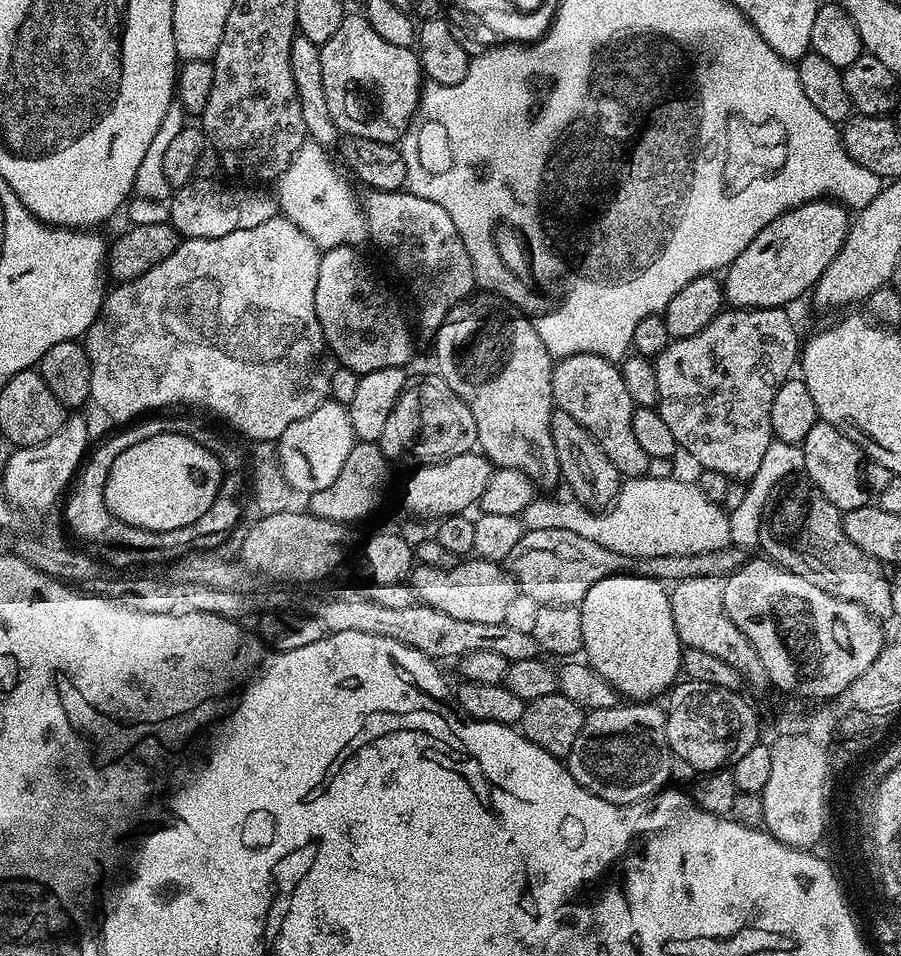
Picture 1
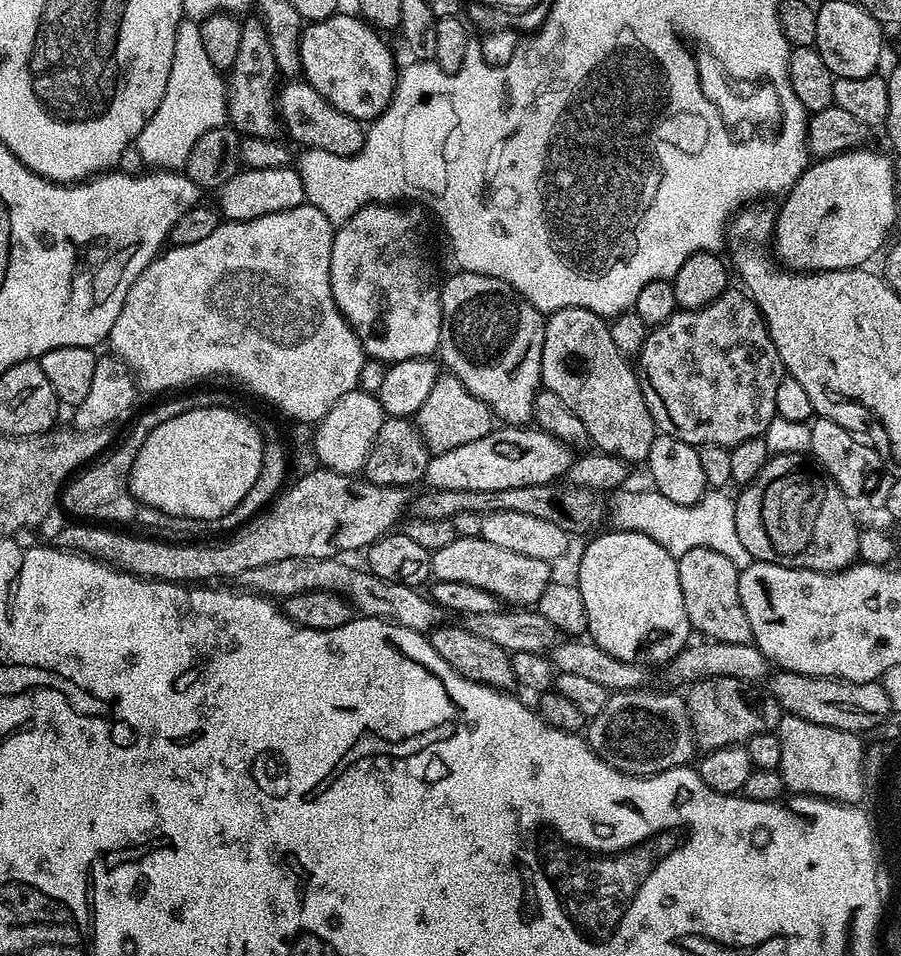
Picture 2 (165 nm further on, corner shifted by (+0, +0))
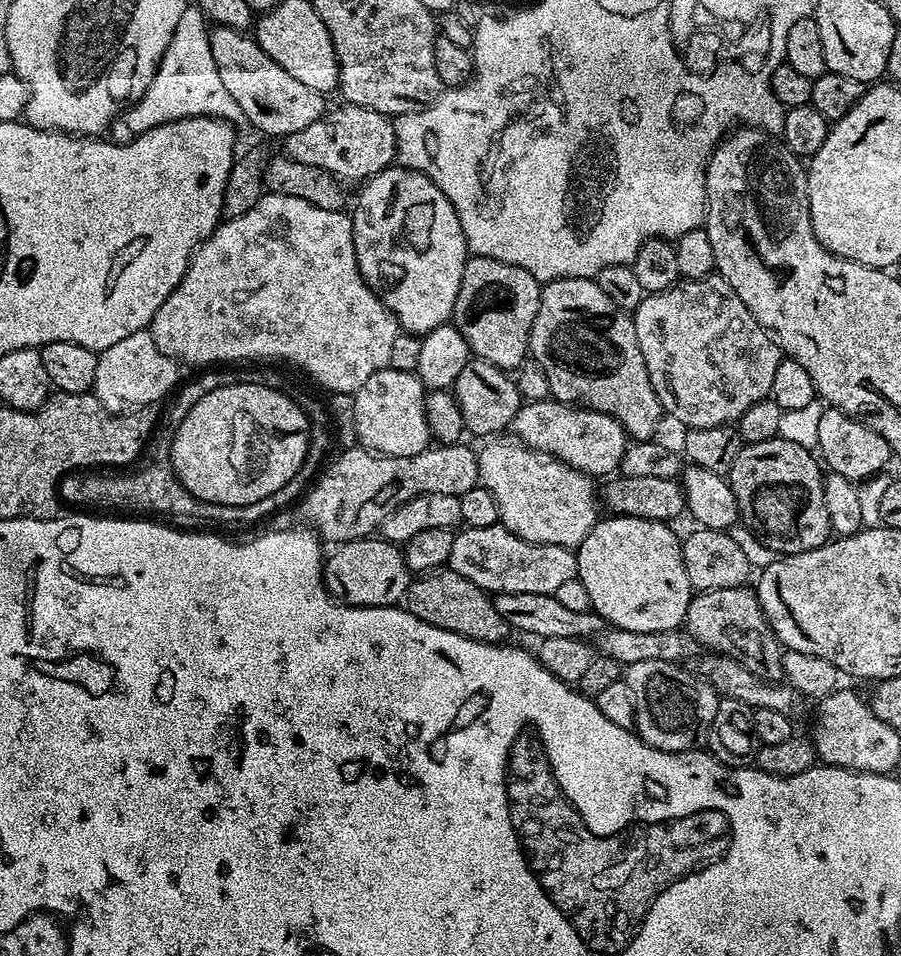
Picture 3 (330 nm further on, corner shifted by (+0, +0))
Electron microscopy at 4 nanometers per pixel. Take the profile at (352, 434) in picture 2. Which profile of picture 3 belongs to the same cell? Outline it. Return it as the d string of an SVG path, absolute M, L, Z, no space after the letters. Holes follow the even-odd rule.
M386 367L370 374L354 393L354 426L363 447L382 456L421 454L430 447L432 431L428 429L424 409L424 383L415 371Z

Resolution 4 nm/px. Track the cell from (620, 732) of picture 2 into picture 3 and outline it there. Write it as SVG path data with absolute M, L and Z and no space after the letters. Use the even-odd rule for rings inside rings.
M675 660L634 662L623 669L622 679L632 691L636 711L634 731L640 739L667 752L691 752L707 745L710 726L721 701L710 681Z

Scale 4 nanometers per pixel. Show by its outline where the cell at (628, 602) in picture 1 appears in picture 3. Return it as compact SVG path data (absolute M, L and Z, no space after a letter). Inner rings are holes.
M615 514L597 519L576 553L576 575L590 594L592 611L598 613L611 627L634 630L642 634L674 630L686 621L686 610L690 606L694 589L690 578L686 578L686 566L680 553L681 537L671 532L662 520L647 520L633 516Z

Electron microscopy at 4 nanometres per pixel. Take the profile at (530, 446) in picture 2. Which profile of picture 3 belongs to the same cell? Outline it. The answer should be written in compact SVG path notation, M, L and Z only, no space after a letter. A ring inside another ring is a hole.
M555 398L521 403L518 414L512 419L510 432L528 448L557 456L563 464L569 464L574 470L586 472L593 478L611 477L619 469L630 443L628 431L610 414L602 414L593 408L581 408L579 404L563 404Z

